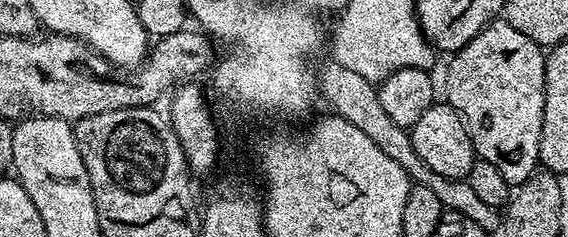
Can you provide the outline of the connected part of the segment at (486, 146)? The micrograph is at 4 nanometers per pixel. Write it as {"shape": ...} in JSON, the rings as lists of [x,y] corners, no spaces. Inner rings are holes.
{"shape":[[[495,18],[480,30],[480,34],[476,34],[476,38],[472,38],[459,52],[453,53],[449,57],[450,65],[446,68],[447,97],[445,96],[445,99],[451,108],[456,109],[462,115],[462,120],[466,124],[468,134],[472,138],[475,157],[484,162],[492,162],[492,166],[496,166],[496,170],[500,170],[500,174],[504,174],[504,178],[511,186],[522,184],[535,173],[540,164],[538,151],[540,150],[541,122],[544,115],[546,55],[547,53],[544,51],[543,45],[532,42],[532,38],[528,38],[528,34],[520,34],[520,30],[516,30],[511,24],[507,24],[505,19]]]}

